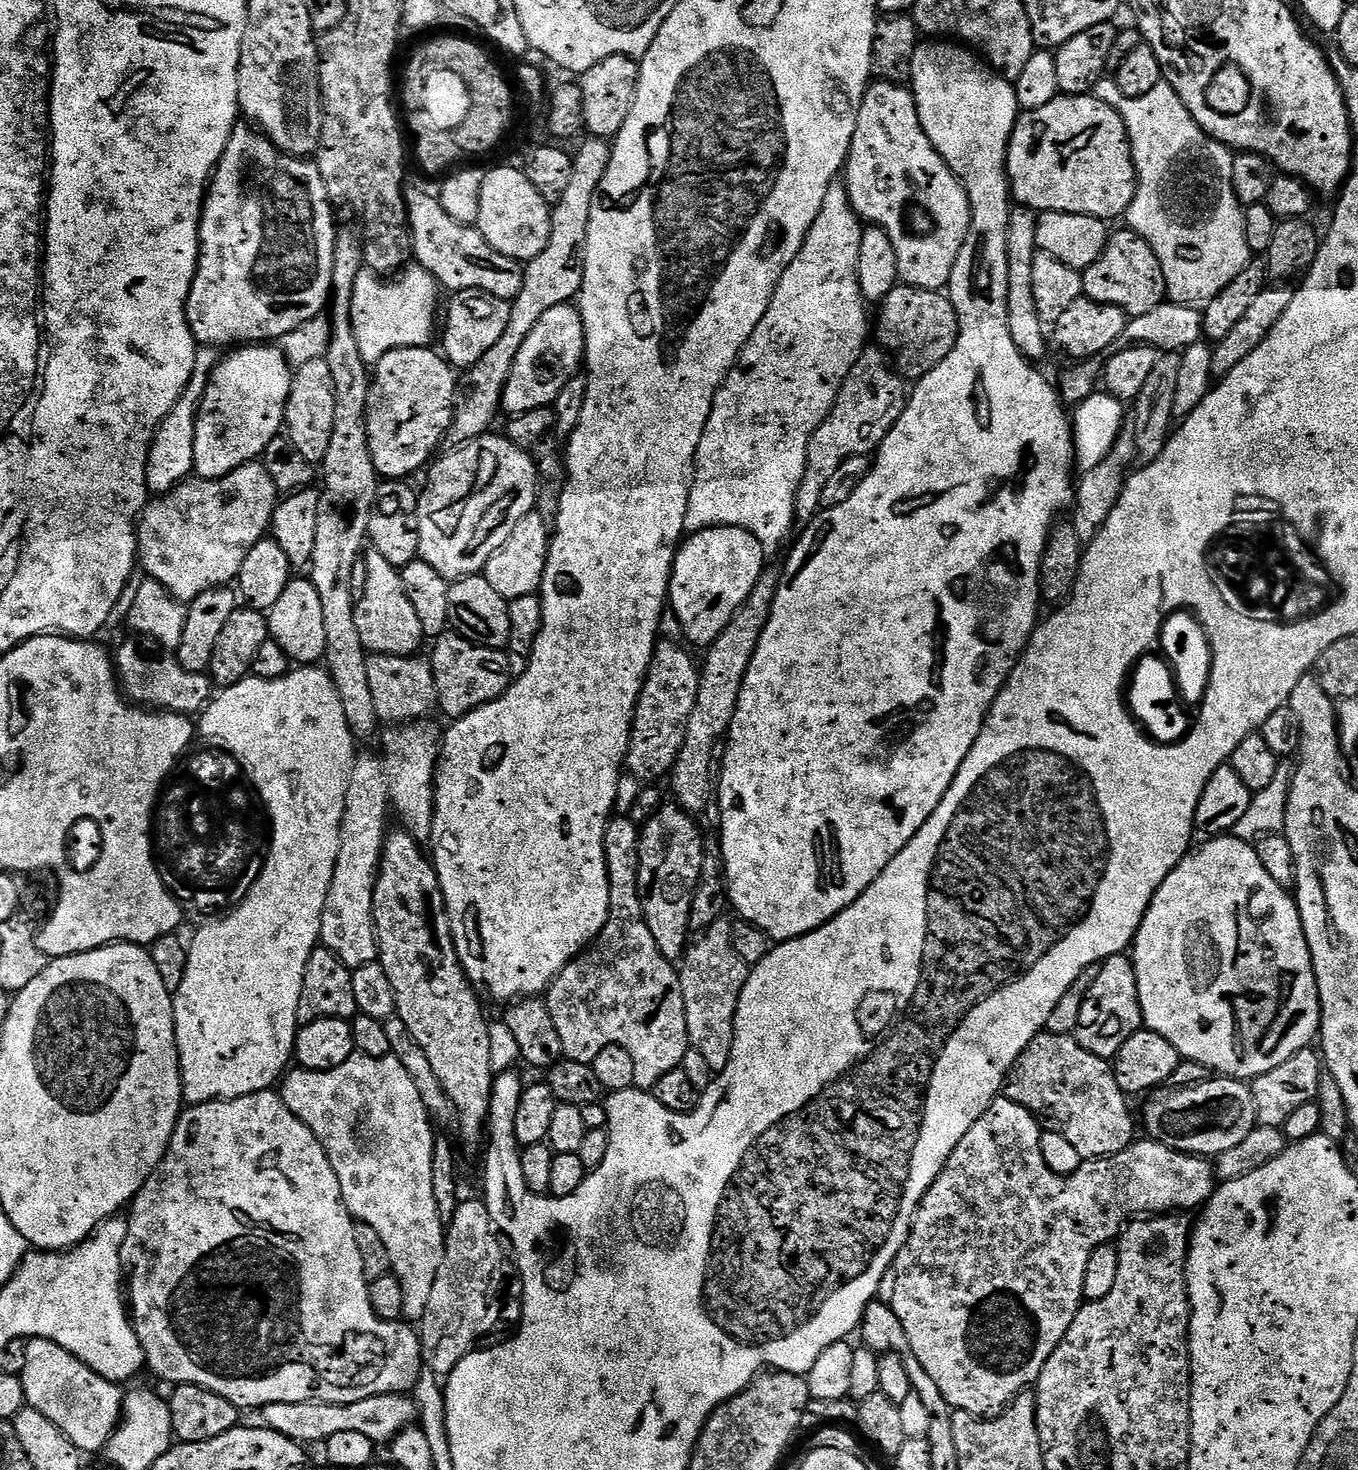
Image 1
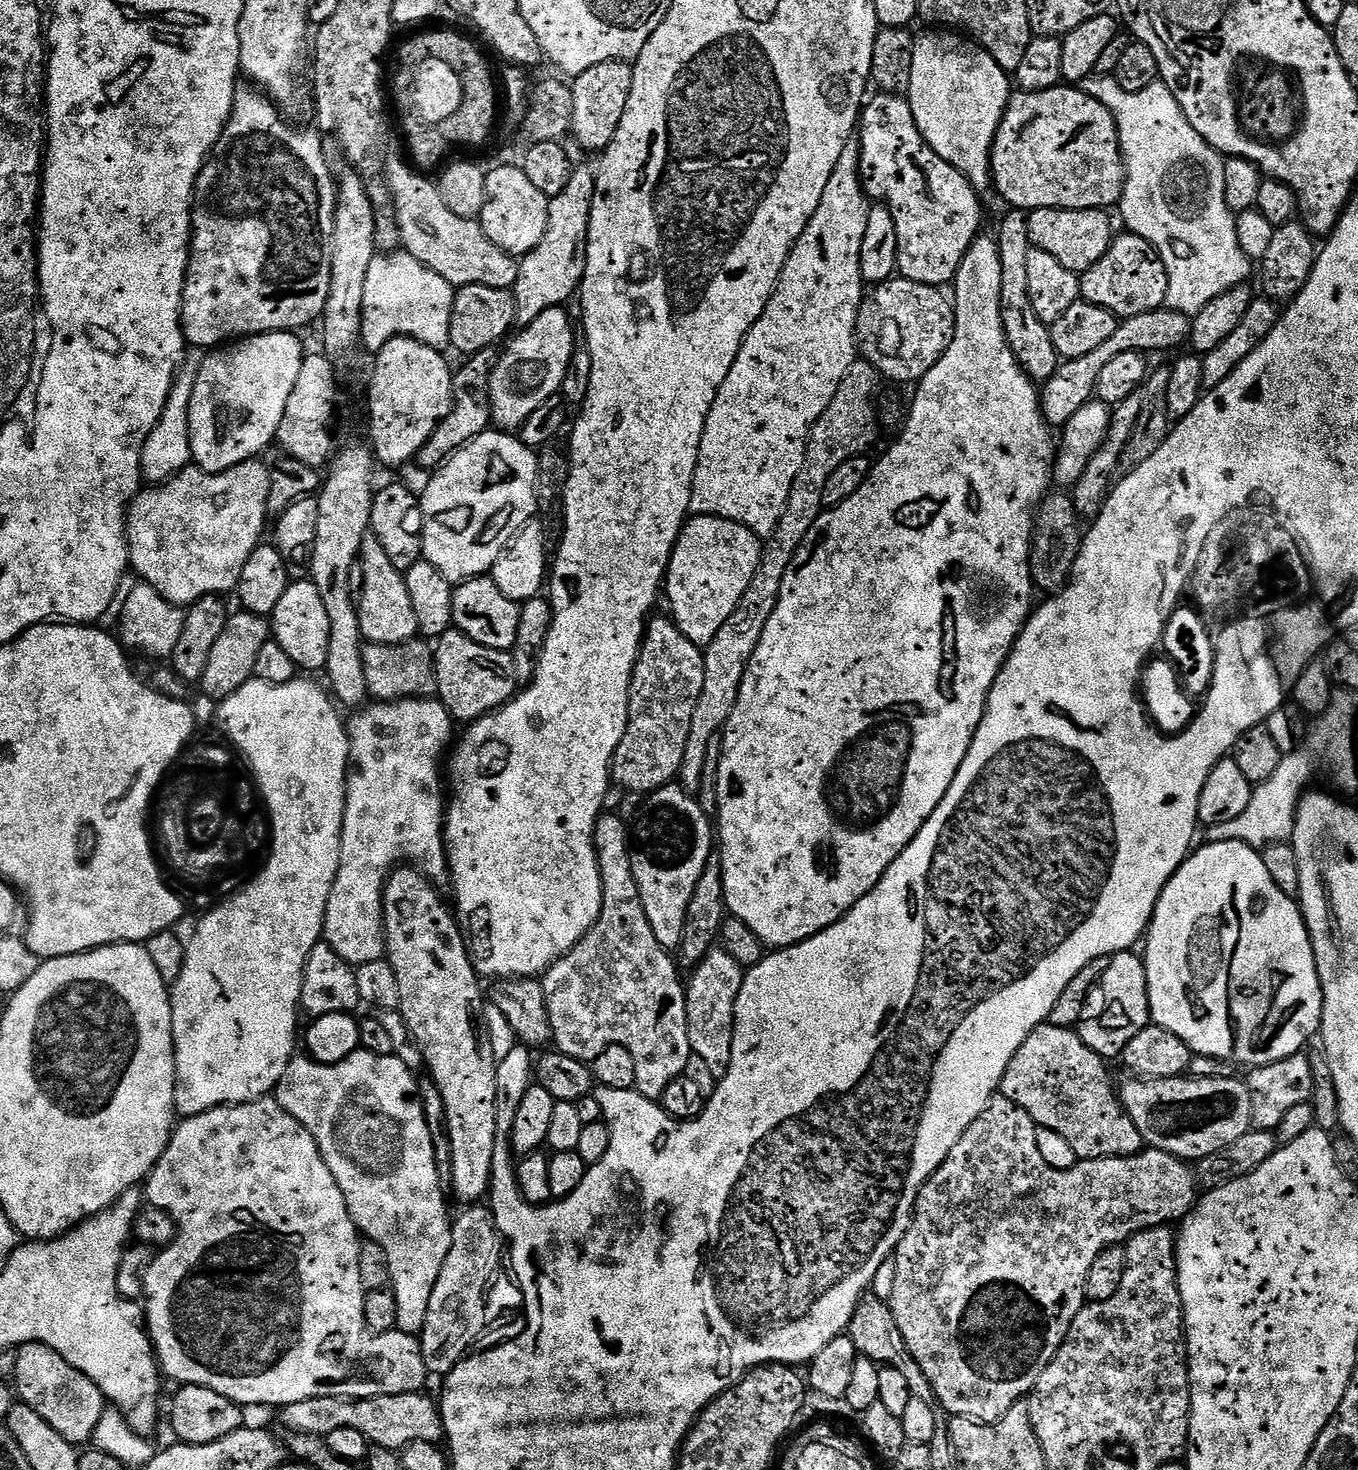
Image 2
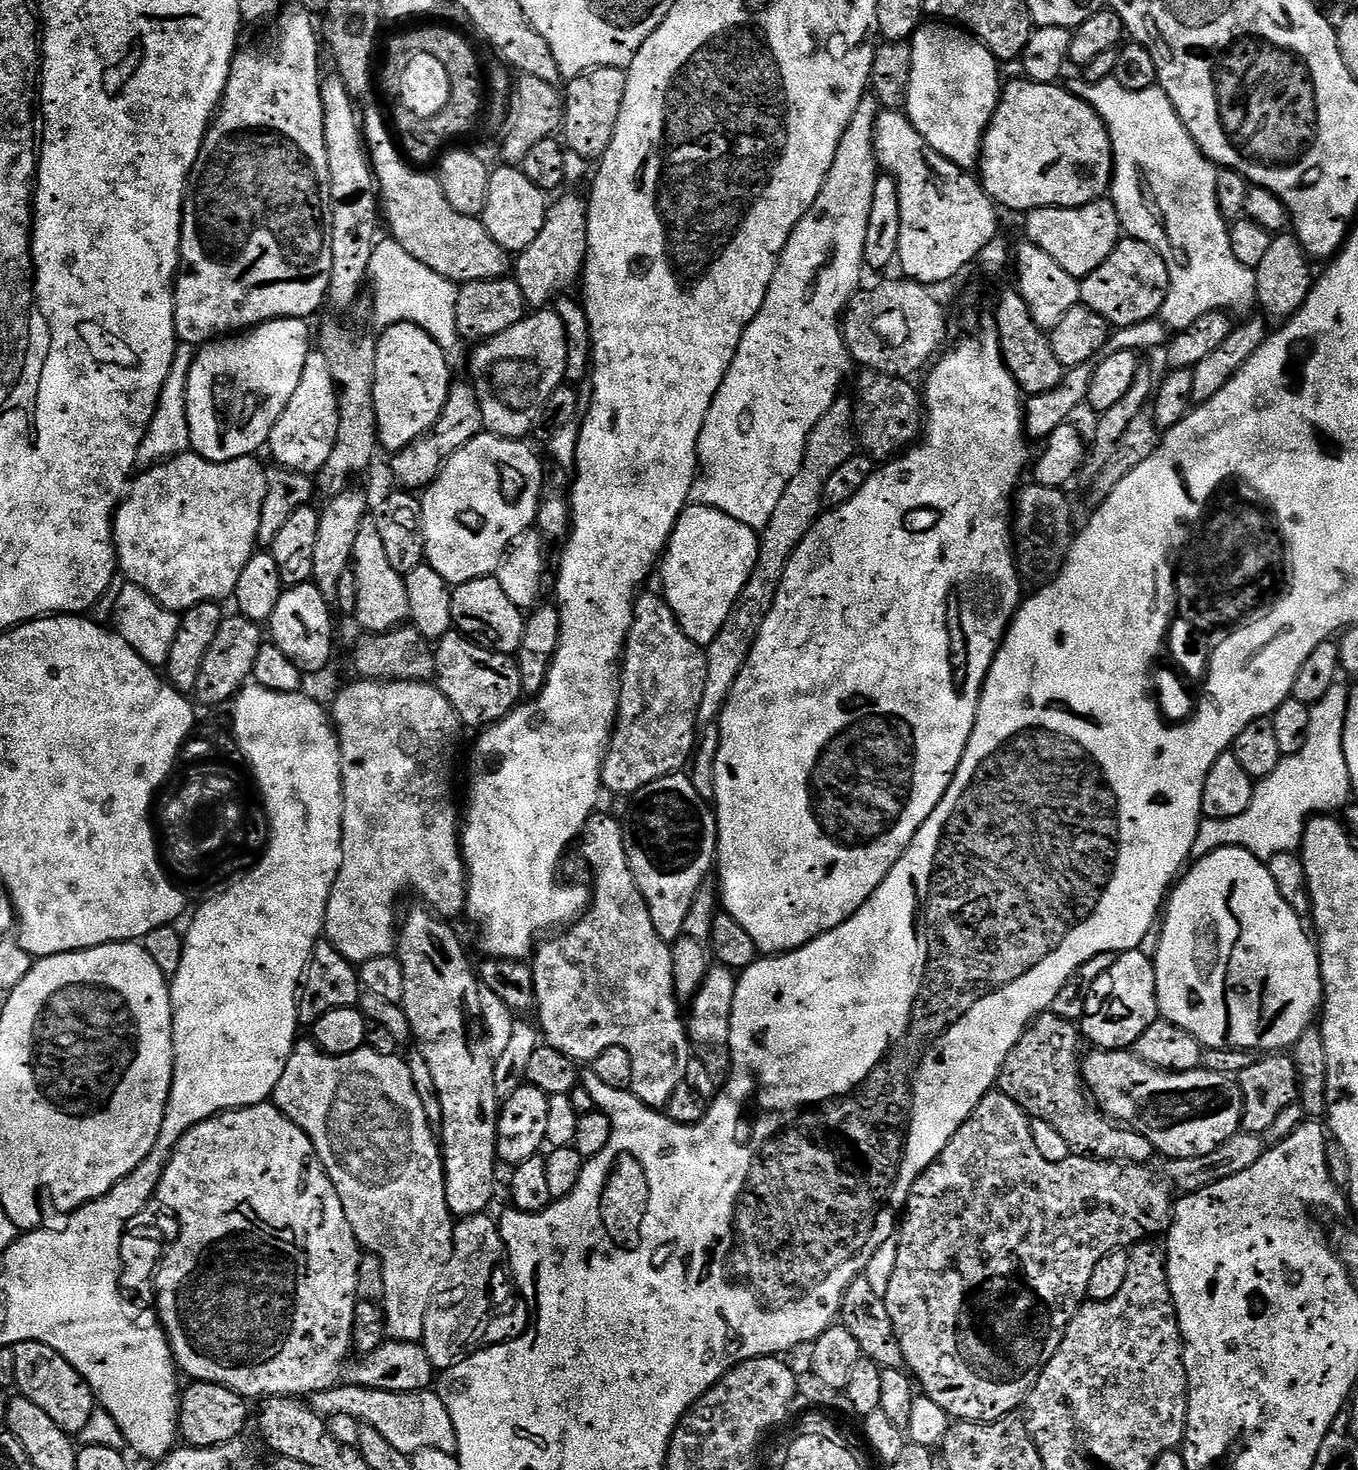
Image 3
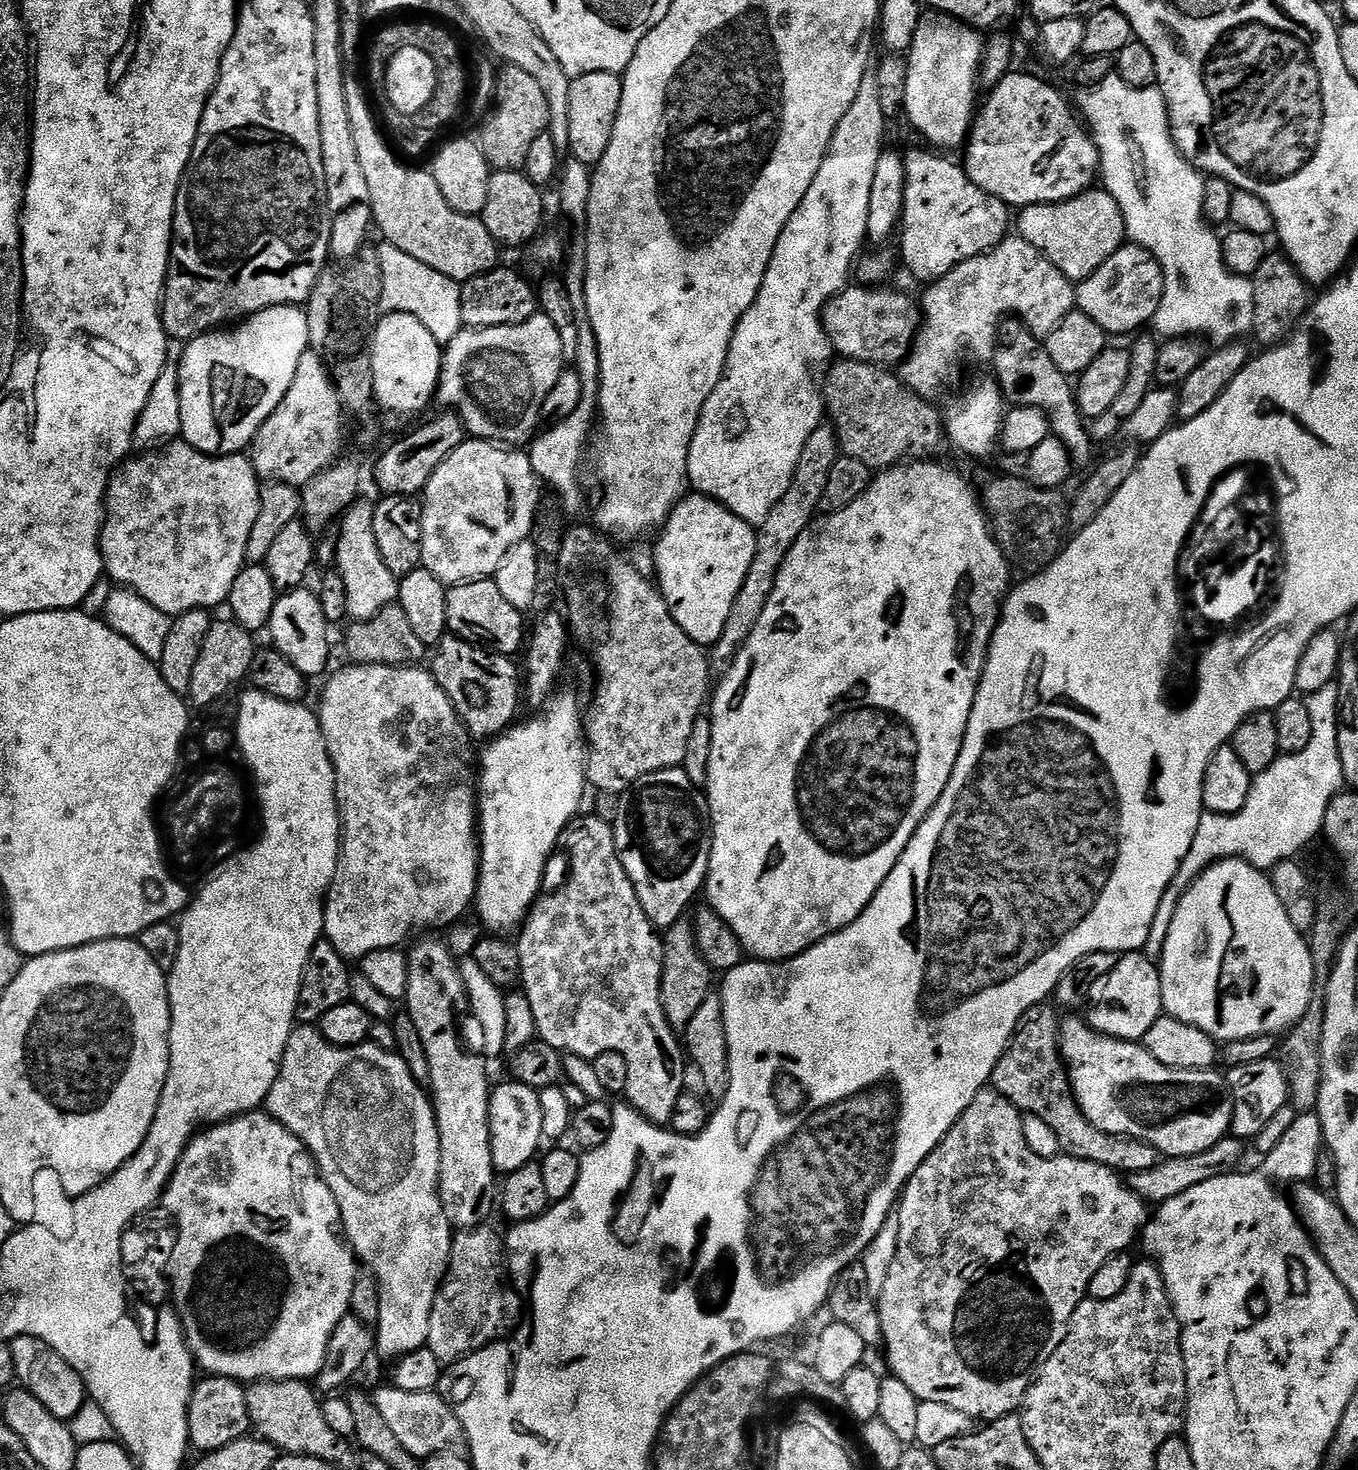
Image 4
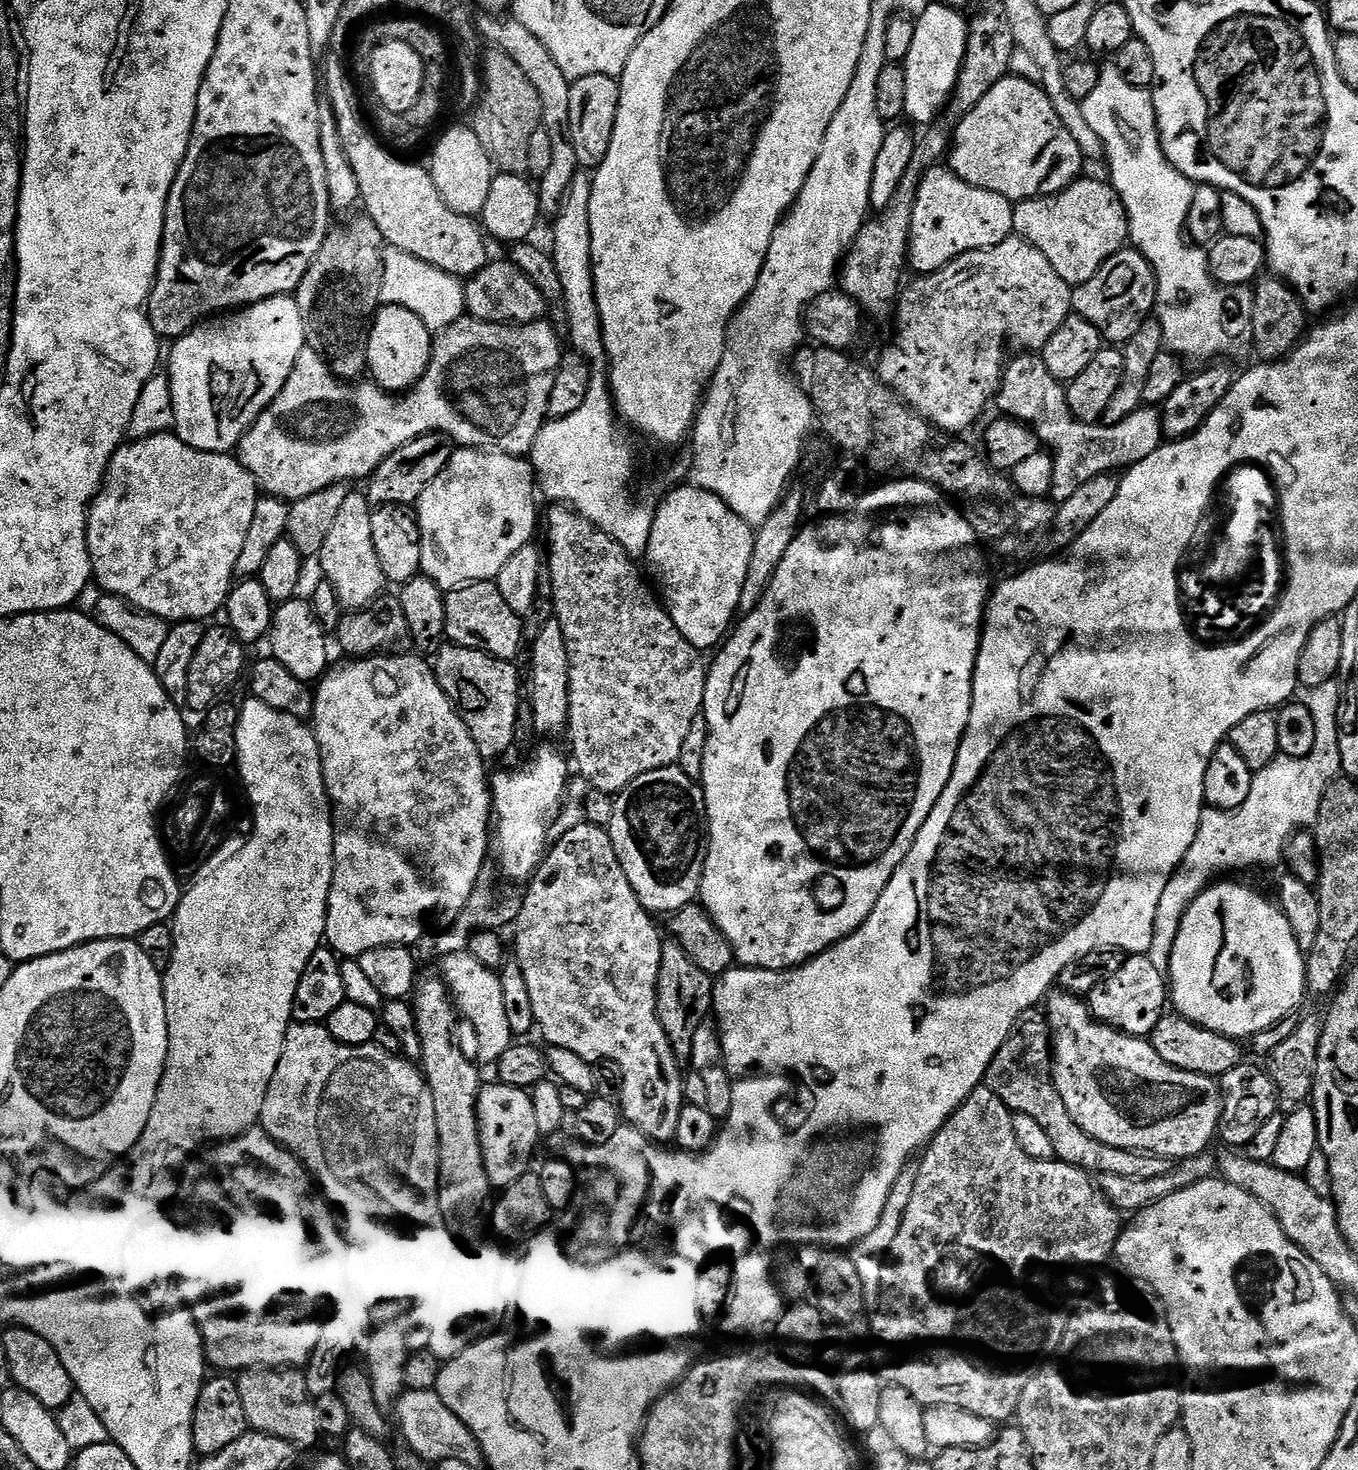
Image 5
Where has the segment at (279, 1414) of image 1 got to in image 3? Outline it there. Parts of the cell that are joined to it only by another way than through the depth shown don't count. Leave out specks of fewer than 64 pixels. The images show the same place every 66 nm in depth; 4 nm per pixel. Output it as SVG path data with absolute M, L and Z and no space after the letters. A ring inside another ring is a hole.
M341 1384L339 1388L313 1392L310 1397L313 1412L325 1418L350 1414L350 1418L361 1424L374 1426L390 1446L406 1453L418 1450L442 1450L455 1453L456 1431L454 1422L442 1402L439 1391L422 1392L387 1392L377 1388L360 1388L356 1384Z

